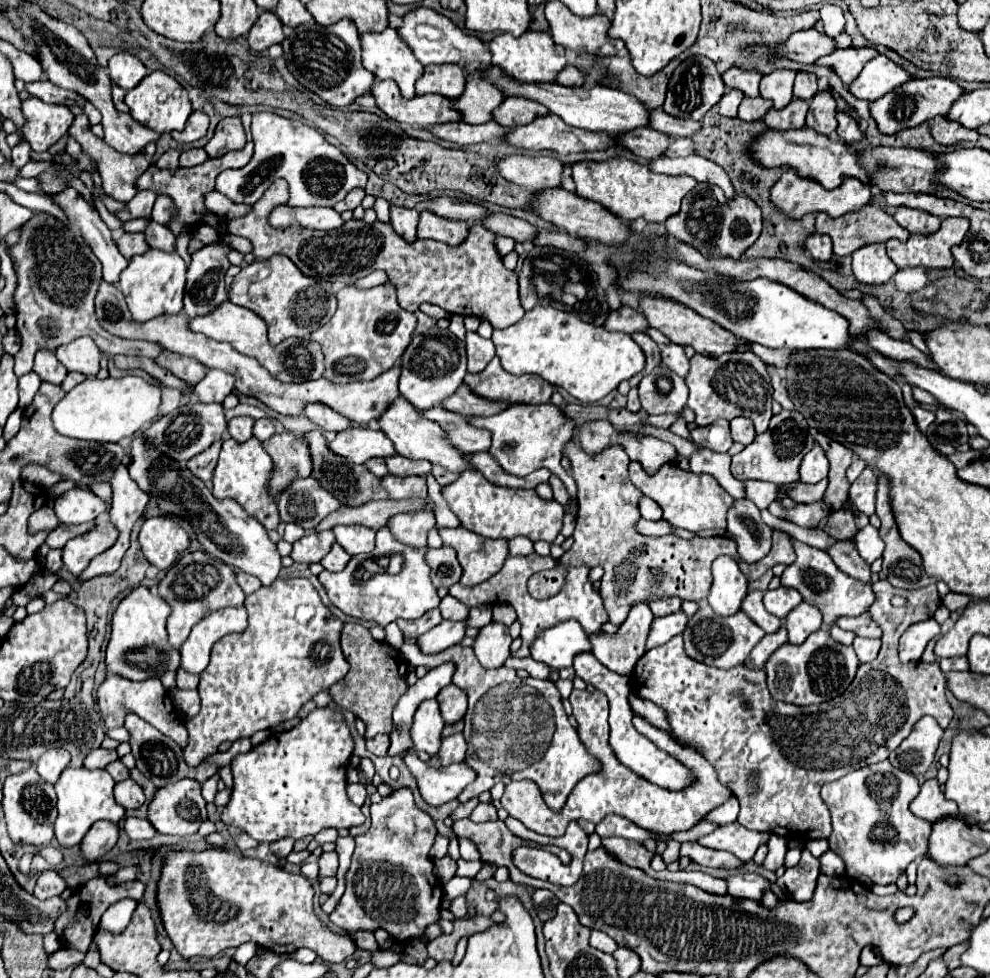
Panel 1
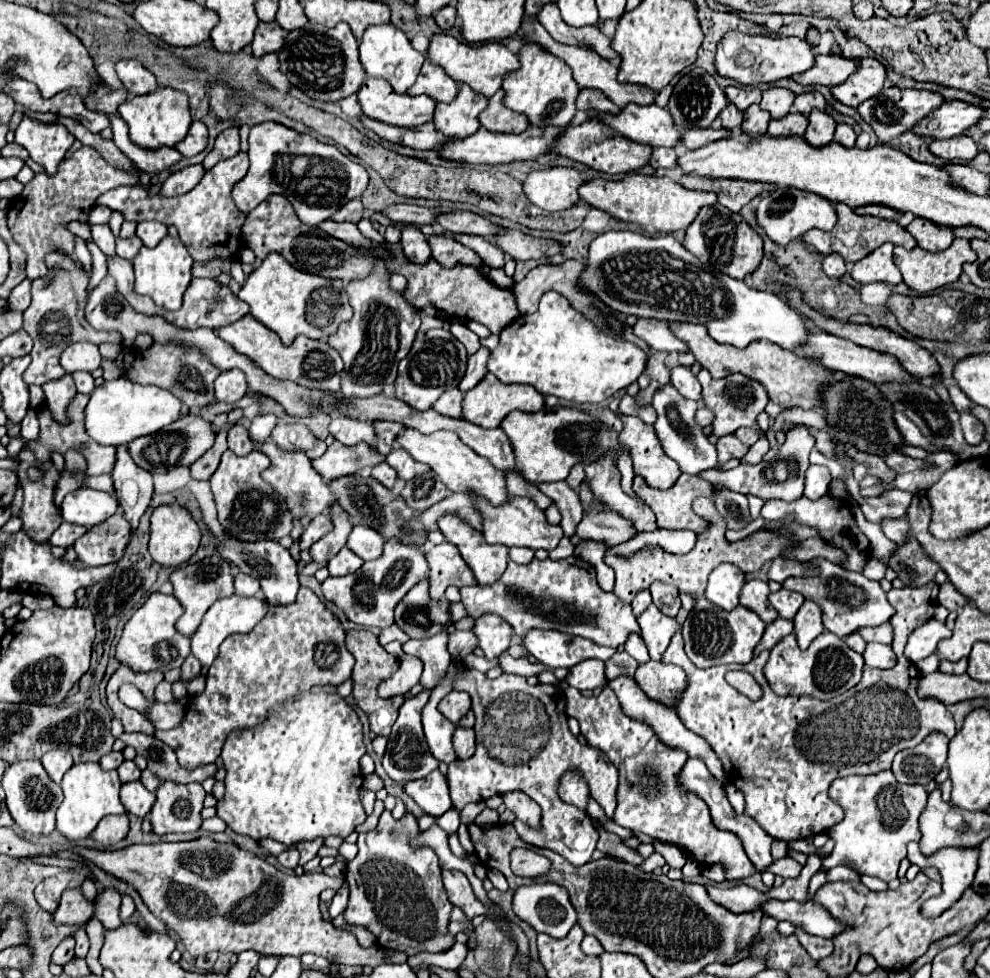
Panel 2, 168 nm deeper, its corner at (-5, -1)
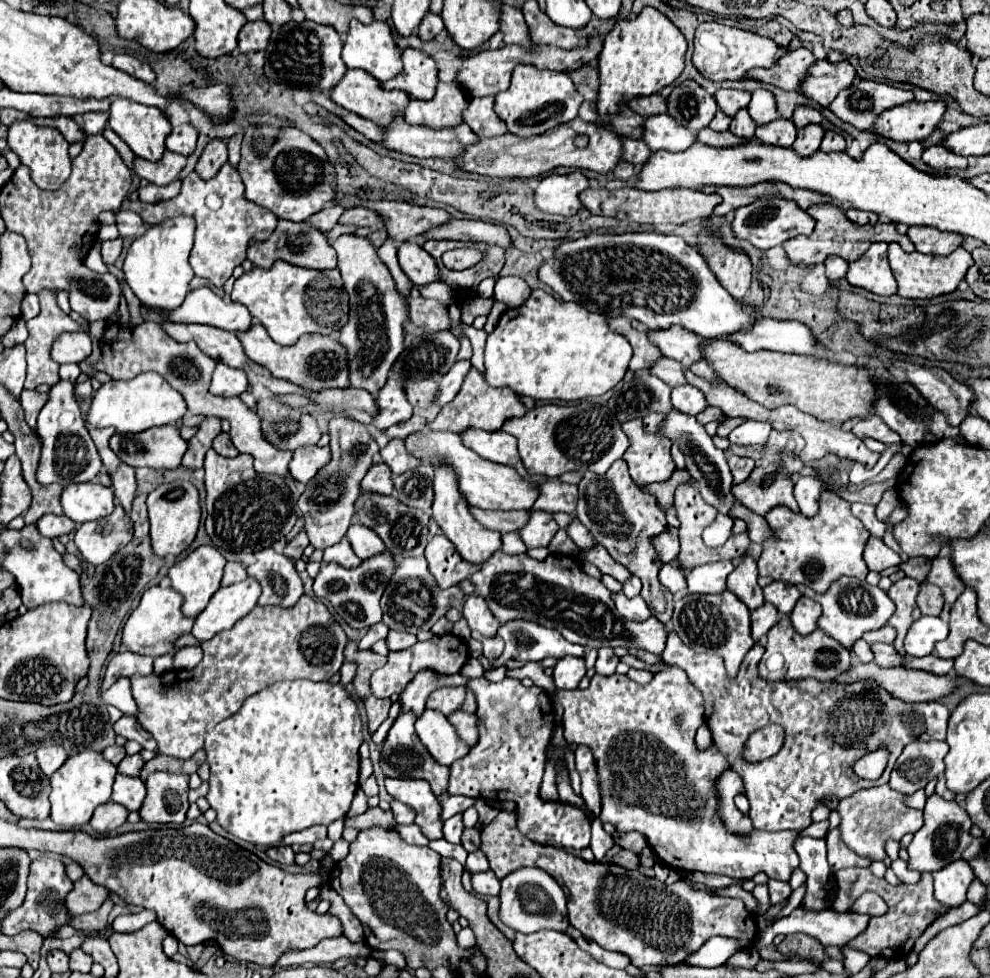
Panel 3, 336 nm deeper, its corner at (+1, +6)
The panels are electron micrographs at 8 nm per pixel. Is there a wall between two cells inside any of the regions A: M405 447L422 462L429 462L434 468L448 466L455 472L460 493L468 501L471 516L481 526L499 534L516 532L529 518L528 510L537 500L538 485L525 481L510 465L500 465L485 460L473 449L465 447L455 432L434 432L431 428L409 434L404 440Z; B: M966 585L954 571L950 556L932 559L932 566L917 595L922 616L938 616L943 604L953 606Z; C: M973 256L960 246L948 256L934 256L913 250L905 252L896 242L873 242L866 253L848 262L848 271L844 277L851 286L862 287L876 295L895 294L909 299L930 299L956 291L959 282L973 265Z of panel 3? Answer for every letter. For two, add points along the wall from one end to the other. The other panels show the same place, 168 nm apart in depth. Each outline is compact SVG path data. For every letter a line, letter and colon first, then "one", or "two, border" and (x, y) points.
A: two, border (468, 506), (473, 505), (475, 507), (500, 510), (527, 510)
B: two, border (926, 582), (931, 582), (941, 591), (944, 602)
C: two, border (888, 243), (887, 259), (897, 285), (897, 293)

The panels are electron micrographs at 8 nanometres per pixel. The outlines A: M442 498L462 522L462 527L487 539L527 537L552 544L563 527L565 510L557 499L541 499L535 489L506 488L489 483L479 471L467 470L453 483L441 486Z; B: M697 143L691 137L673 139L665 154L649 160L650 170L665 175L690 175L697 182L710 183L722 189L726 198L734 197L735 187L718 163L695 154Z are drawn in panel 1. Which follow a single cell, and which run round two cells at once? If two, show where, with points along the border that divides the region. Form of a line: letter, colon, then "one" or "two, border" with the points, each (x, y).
A: one
B: two, border (665, 154), (669, 156), (694, 154)

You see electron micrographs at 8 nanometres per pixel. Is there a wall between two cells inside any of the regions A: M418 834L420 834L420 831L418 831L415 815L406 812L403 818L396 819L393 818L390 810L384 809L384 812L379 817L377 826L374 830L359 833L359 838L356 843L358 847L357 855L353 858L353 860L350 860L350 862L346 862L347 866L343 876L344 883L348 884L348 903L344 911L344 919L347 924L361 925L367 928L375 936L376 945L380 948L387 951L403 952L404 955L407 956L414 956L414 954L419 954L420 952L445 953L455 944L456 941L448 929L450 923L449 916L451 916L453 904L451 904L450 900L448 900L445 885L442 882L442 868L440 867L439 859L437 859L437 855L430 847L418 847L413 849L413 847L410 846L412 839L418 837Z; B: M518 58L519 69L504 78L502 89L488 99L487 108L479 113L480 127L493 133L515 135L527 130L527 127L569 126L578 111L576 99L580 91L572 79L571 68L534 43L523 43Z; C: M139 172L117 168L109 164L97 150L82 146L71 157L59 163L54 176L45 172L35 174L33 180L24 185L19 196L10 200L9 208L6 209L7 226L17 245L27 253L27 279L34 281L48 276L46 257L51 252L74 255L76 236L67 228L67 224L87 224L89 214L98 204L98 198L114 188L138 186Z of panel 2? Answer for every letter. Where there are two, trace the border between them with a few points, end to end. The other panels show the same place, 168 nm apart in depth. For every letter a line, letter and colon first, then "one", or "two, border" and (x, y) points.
A: one
B: two, border (502, 88), (502, 103), (511, 110), (518, 112), (529, 126)
C: one

